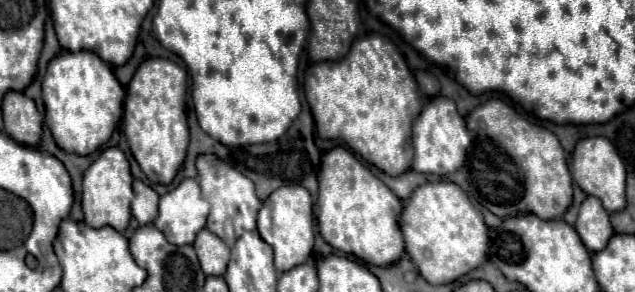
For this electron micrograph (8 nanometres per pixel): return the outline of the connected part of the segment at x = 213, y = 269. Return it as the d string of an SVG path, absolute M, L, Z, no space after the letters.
M202 229L196 235L194 249L198 255L200 267L204 269L206 275L224 275L224 269L230 259L230 249L220 237L210 233L208 229Z

